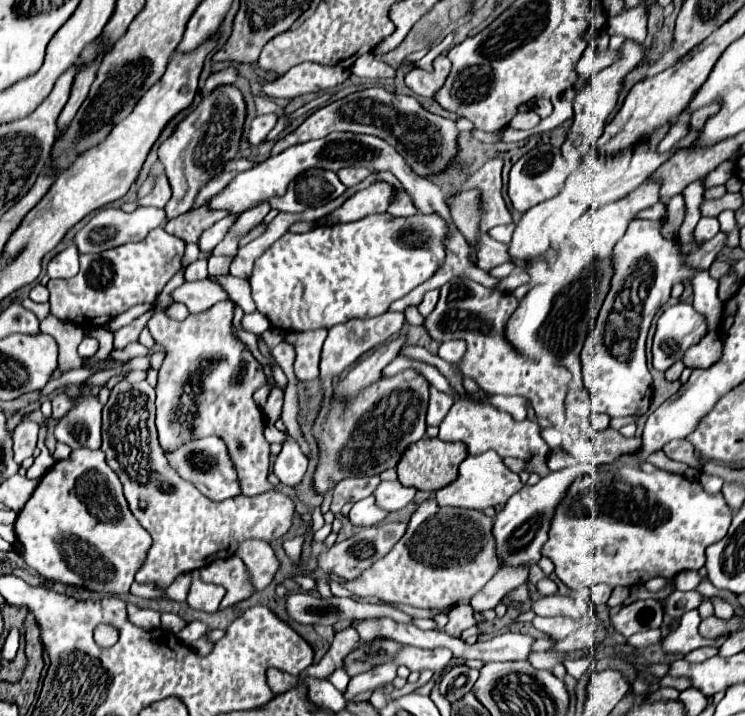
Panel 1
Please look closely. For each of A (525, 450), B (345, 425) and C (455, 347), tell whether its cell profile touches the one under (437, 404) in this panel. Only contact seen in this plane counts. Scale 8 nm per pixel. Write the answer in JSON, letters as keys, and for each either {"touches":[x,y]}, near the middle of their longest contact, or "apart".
{"A":{"touches":[447,413]},"B":{"touches":[427,407]},"C":"apart"}

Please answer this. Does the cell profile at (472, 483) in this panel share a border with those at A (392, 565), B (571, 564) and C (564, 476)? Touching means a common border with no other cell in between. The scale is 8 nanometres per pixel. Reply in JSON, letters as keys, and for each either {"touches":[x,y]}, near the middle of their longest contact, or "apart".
{"A":{"touches":[454,506]},"B":"apart","C":{"touches":[513,494]}}

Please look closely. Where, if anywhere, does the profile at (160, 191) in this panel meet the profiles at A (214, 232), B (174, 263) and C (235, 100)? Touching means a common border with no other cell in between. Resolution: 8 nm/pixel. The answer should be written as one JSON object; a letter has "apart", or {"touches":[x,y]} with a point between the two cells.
{"A":"apart","B":"apart","C":{"touches":[169,184]}}

